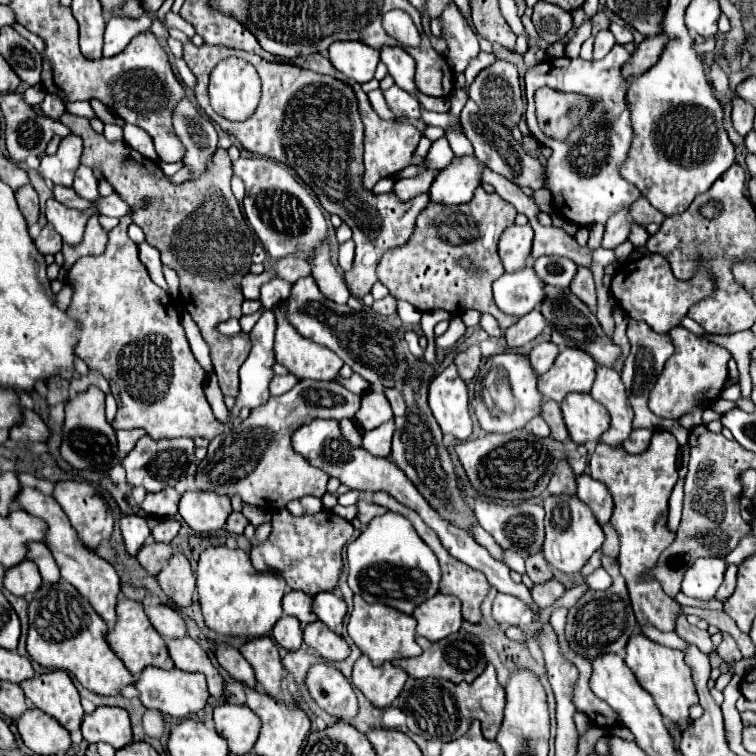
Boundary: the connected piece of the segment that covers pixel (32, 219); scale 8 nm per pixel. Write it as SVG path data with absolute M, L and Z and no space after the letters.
M24 185L16 191L16 201L18 201L18 207L22 211L22 215L26 217L28 225L34 225L38 221L38 193L34 191L32 185Z

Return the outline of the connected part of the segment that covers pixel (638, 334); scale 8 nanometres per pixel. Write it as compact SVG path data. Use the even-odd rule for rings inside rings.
M628 319L628 331L626 331L626 335L630 339L630 355L624 361L622 383L626 385L626 395L628 395L628 401L630 401L632 409L634 409L634 427L644 427L644 429L652 429L652 431L658 431L658 429L672 431L678 425L678 421L656 417L654 413L650 413L648 405L644 403L644 401L648 401L648 393L650 393L654 381L656 381L656 373L662 371L666 359L674 353L672 341L670 341L668 335L656 333L646 323L632 321L632 319Z

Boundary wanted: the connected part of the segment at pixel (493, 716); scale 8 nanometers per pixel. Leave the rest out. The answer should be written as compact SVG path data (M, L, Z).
M492 665L486 667L486 671L474 679L474 683L450 683L446 679L408 679L402 693L394 701L396 707L400 707L406 715L406 725L412 733L426 735L426 737L438 737L442 741L450 741L456 737L462 737L468 729L472 719L478 719L484 727L486 739L496 739L496 733L502 725L502 713L504 713L504 689L496 679L496 671Z

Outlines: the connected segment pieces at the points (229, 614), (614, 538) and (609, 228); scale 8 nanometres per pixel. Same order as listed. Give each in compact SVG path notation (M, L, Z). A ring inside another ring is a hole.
M208 547L196 567L196 589L204 623L210 631L226 637L256 639L272 631L272 625L282 615L282 597L286 593L286 581L278 573L256 573L250 557L242 549Z
M610 523L604 525L604 533L606 533L606 539L604 539L604 543L602 543L602 553L604 553L604 555L610 555L610 557L618 557L620 541L618 541L618 535L614 533L614 529L610 527Z
M620 209L620 213L614 213L608 221L606 221L606 231L604 231L604 239L602 239L602 247L606 249L614 249L620 243L624 243L628 239L630 227L632 227L634 219L630 215L628 209Z

